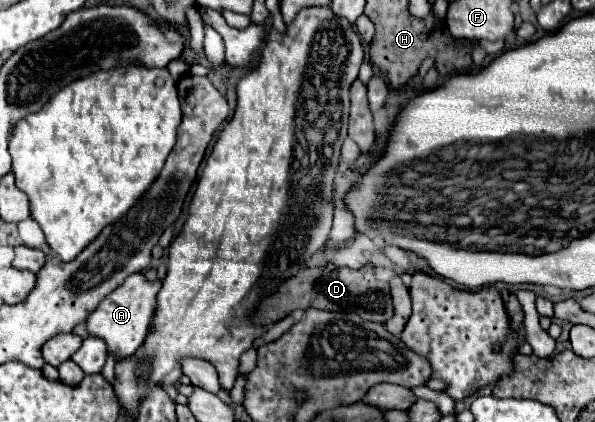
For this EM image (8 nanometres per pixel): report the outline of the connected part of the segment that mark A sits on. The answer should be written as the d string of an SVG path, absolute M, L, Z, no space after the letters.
M131 274L119 288L115 288L109 296L105 296L99 302L99 306L87 316L85 320L87 332L91 336L101 338L107 344L107 354L115 356L117 362L133 356L143 344L155 312L155 300L157 300L159 288L161 288L159 280L147 282L143 274Z

